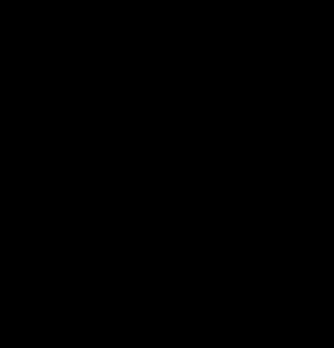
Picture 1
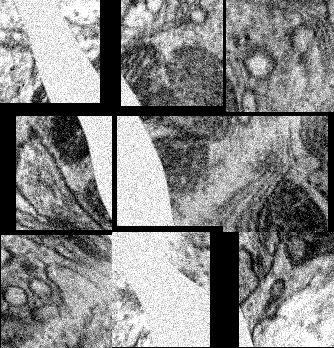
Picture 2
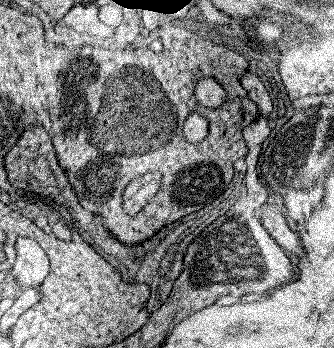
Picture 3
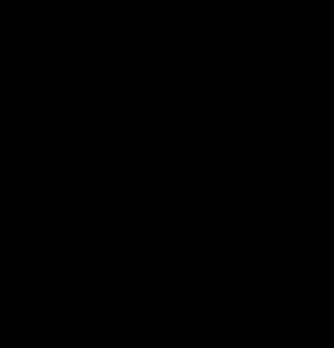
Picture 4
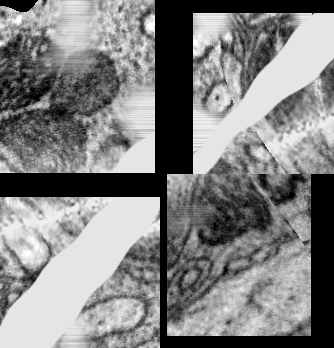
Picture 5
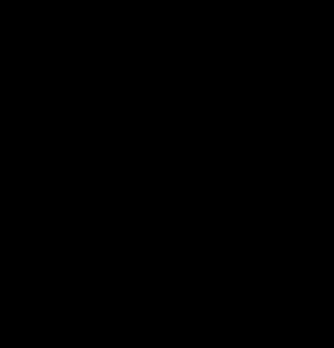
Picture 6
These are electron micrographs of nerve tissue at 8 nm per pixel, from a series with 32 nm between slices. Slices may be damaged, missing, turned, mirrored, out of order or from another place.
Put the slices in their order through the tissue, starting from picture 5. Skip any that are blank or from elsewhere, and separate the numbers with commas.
5, 2, 3

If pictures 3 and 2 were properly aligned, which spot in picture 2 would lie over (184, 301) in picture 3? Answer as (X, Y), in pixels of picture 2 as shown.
(285, 277)

